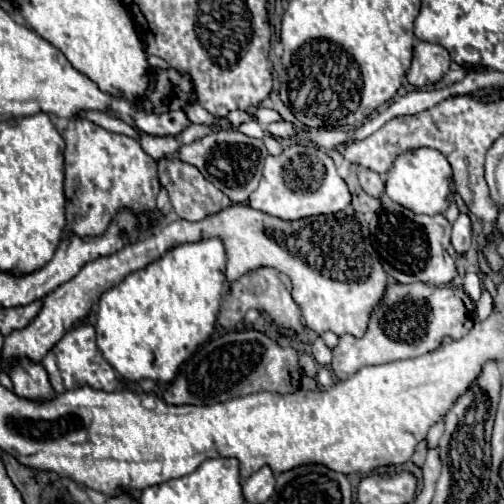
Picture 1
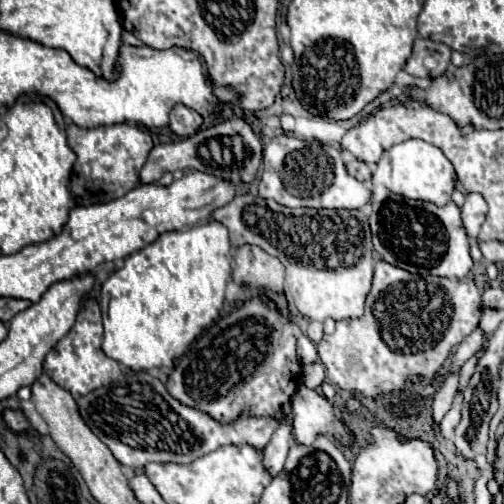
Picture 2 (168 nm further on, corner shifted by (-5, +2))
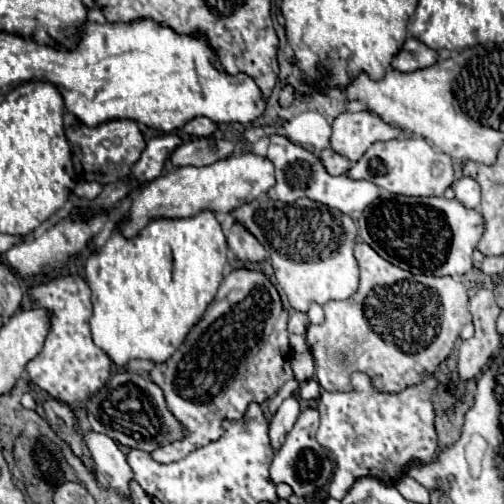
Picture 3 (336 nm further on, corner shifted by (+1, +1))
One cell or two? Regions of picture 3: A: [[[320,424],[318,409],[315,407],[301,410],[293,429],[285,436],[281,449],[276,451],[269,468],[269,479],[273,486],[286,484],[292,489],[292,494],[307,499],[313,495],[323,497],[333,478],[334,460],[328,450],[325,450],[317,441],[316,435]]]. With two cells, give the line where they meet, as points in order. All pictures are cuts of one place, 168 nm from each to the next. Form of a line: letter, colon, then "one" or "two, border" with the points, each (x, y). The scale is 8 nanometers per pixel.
A: one

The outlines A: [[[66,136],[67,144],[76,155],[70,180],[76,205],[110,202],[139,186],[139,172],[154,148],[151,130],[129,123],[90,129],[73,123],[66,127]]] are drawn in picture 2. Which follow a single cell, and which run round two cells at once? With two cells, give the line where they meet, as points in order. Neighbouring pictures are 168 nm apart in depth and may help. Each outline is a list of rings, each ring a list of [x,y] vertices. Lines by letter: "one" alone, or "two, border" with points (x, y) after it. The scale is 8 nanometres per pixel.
A: one

